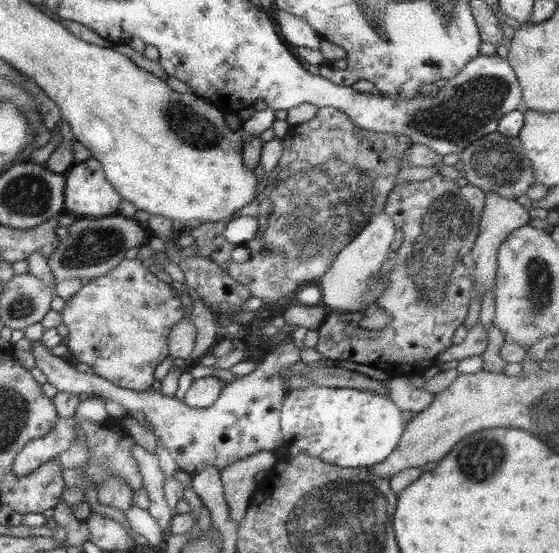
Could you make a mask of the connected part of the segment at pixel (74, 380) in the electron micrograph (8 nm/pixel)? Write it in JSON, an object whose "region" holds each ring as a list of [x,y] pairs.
{"region":[[[289,338],[278,343],[269,354],[256,365],[248,375],[238,377],[219,392],[218,399],[206,409],[186,407],[174,397],[166,397],[161,392],[131,391],[122,389],[89,370],[79,371],[59,358],[59,351],[52,352],[37,342],[30,342],[37,368],[57,392],[86,393],[88,398],[113,401],[125,410],[126,415],[137,416],[142,422],[151,425],[155,435],[169,455],[174,459],[176,470],[191,477],[201,469],[213,465],[221,471],[231,463],[245,459],[257,451],[272,451],[283,445],[280,430],[280,410],[287,393],[284,379],[280,374],[300,361],[298,350]]]}

